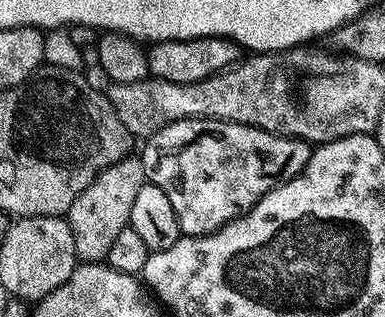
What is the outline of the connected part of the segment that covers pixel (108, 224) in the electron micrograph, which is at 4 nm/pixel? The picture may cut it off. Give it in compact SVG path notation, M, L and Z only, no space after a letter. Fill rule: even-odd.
M129 156L110 164L89 184L78 197L72 201L66 220L72 229L76 257L81 263L96 264L107 259L110 244L118 237L118 232L126 228L130 220L130 207L138 196L138 188L145 184L144 159L140 156Z

